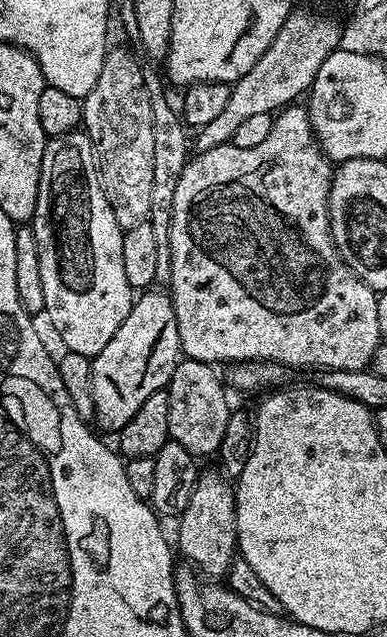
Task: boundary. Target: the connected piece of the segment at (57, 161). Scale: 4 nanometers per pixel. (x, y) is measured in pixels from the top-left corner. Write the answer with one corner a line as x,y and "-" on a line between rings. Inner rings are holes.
85,131
47,140
32,228
40,255
45,312
50,313
65,348
92,359
120,331
120,323
132,311
136,293
130,288
128,275
124,275
124,230
116,223
102,190
94,162
94,143

